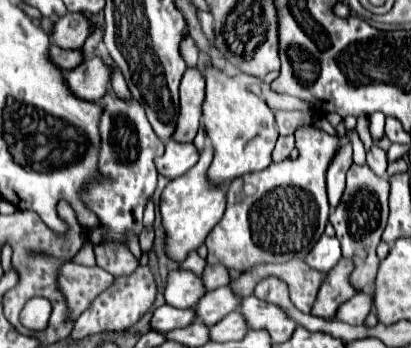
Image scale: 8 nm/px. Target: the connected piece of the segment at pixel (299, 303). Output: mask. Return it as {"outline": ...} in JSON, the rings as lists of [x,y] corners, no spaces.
{"outline":[[[292,260],[292,262],[282,262],[282,264],[264,264],[262,268],[264,272],[260,278],[274,276],[286,282],[292,304],[302,312],[310,312],[312,302],[316,300],[316,290],[320,288],[320,282],[324,280],[326,274],[320,274],[308,268],[308,264],[302,260],[296,260],[296,262]]]}

